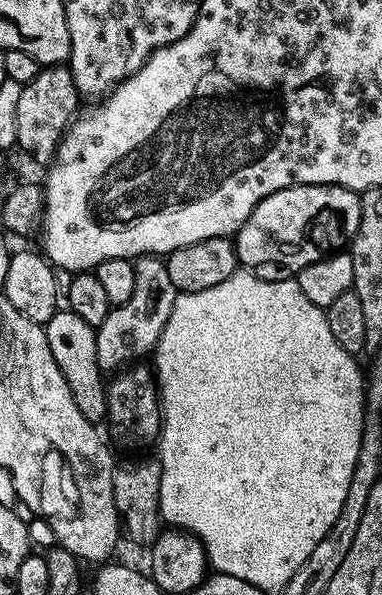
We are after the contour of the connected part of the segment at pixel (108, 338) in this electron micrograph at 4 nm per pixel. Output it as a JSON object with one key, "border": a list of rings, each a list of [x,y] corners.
{"border":[[[142,256],[134,262],[136,272],[136,288],[132,292],[132,300],[128,304],[111,309],[109,316],[96,328],[96,356],[100,368],[104,372],[118,372],[129,368],[151,353],[157,346],[160,336],[164,332],[164,324],[168,324],[168,316],[172,316],[172,304],[178,299],[178,290],[168,277],[165,261],[158,256]]]}

